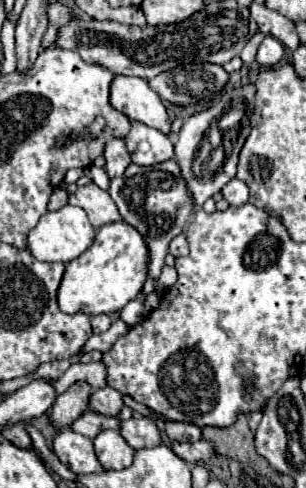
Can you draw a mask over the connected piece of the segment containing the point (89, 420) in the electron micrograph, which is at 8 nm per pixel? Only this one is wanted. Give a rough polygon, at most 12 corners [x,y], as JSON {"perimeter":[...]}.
{"perimeter":[[85,410],[71,430],[95,438],[99,432],[117,430],[119,418]]}

